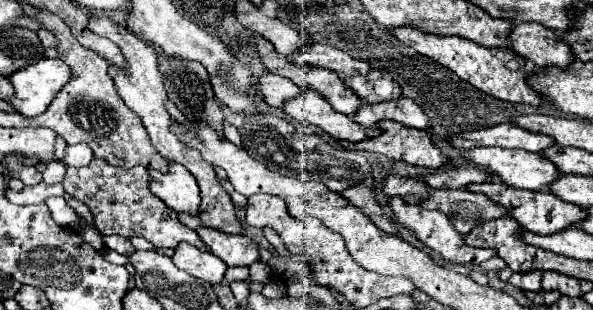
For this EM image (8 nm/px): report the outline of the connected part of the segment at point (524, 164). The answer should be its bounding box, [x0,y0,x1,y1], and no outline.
[464,148,562,190]

